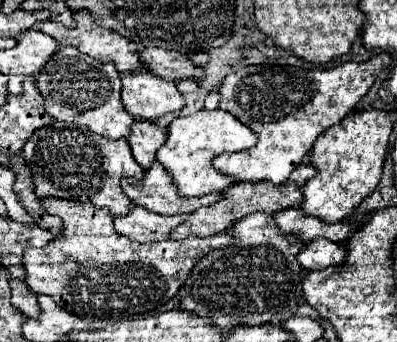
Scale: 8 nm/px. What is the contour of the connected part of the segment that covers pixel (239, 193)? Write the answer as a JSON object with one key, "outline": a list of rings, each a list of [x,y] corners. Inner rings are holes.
{"outline":[[[301,164],[299,168],[295,168],[295,172],[291,172],[289,180],[283,182],[283,184],[273,184],[273,182],[267,182],[267,180],[261,180],[261,182],[255,182],[255,184],[253,182],[239,182],[239,184],[231,186],[229,190],[225,190],[225,198],[221,198],[217,204],[195,210],[185,224],[191,228],[193,236],[207,238],[207,236],[225,232],[235,222],[239,222],[241,218],[245,218],[249,214],[255,214],[255,212],[281,212],[285,208],[299,208],[299,204],[303,202],[301,186],[307,180],[311,180],[315,174],[317,174],[317,168],[313,168],[309,164]]]}

